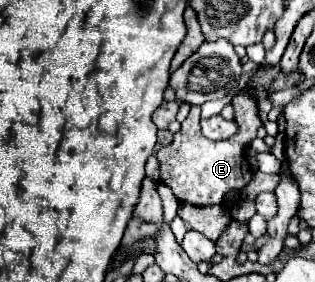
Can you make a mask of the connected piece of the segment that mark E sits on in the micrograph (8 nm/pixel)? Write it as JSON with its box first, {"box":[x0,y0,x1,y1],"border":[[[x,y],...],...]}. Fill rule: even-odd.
{"box":[156,93,262,205],"border":[[[238,93],[234,97],[234,115],[240,127],[238,135],[230,137],[228,141],[210,141],[202,137],[201,106],[192,105],[190,115],[182,123],[180,131],[174,133],[174,141],[156,153],[160,161],[160,179],[174,191],[180,203],[220,205],[224,203],[228,191],[242,189],[252,179],[252,169],[244,157],[244,147],[256,137],[256,129],[262,125],[254,97],[248,93]]]}

